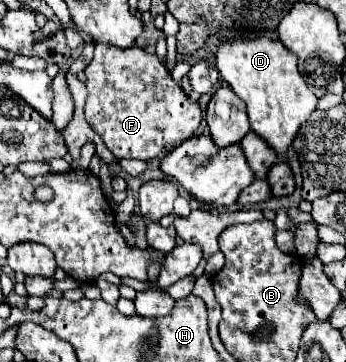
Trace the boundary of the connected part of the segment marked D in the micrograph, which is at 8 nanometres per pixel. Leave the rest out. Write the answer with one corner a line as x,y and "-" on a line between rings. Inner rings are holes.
231,38
219,44
215,60
221,78
245,102
251,130
267,140
269,146
273,146
273,150
283,156
291,146
299,126
317,108
317,96
303,80
297,68
297,56
279,40

